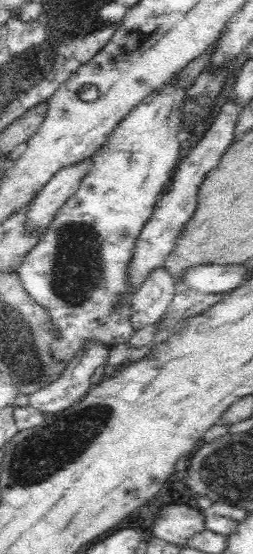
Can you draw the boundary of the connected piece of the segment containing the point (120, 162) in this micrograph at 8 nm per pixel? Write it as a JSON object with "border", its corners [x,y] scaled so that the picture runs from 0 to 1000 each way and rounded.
{"border":[[[684,141],[672,152],[573,177],[474,218],[427,253],[375,274],[360,305],[332,316],[308,343],[229,375],[194,412],[63,487],[99,525],[134,545],[182,558],[213,599],[229,597],[229,606],[198,617],[198,634],[213,652],[253,655],[253,661],[304,644],[348,619],[403,619],[431,626],[482,621],[510,617],[553,594],[514,578],[518,542],[534,527],[502,509],[502,487],[526,468],[538,431],[601,390],[704,296],[704,238],[719,231],[711,191],[735,170]]]}

